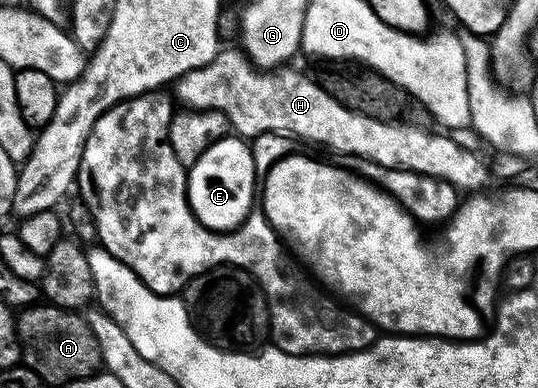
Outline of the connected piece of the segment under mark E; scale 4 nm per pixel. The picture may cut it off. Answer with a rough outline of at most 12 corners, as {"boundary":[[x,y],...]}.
{"boundary":[[237,134],[190,169],[189,202],[217,233],[254,211],[257,166]]}

